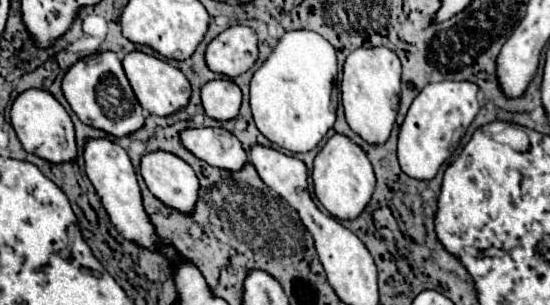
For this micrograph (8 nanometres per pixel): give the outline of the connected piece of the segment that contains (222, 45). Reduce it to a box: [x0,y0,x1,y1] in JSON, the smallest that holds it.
[205,26,257,78]

